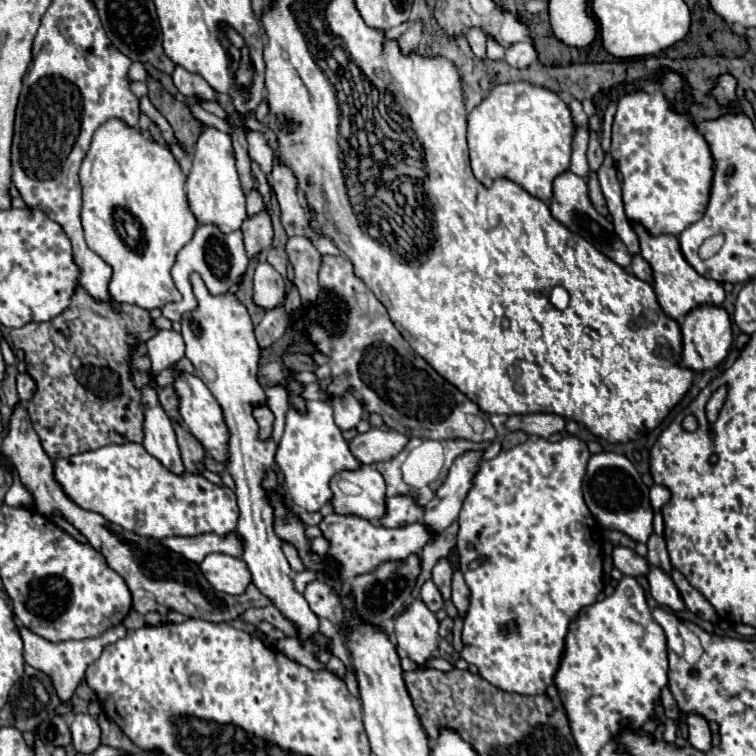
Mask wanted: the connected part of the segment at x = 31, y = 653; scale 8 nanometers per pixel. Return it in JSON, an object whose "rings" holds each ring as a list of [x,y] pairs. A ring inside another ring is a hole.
{"rings":[[[20,625],[20,637],[24,641],[24,661],[28,665],[32,665],[34,669],[46,673],[56,689],[56,695],[60,697],[60,701],[70,701],[76,687],[80,685],[80,681],[84,679],[86,669],[100,657],[102,649],[108,643],[116,643],[118,639],[122,639],[126,635],[126,627],[124,625],[116,625],[112,629],[108,629],[104,635],[96,637],[96,639],[80,639],[80,641],[60,641],[60,643],[52,643],[32,631],[28,631],[24,625]]]}

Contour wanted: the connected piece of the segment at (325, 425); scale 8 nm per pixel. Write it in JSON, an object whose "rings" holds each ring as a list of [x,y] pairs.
{"rings":[[[308,401],[306,415],[300,415],[292,407],[288,409],[286,429],[276,451],[276,463],[284,471],[292,503],[306,511],[320,511],[320,507],[330,505],[330,479],[340,471],[354,471],[360,467],[360,461],[348,451],[348,443],[334,423],[330,405],[324,401]]]}

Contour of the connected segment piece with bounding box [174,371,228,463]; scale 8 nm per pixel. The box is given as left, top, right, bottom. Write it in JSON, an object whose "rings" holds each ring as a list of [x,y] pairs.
{"rings":[[[180,371],[174,377],[174,391],[178,395],[178,413],[182,417],[182,423],[188,427],[188,431],[192,431],[192,435],[196,435],[196,439],[200,439],[200,443],[210,451],[210,455],[220,461],[226,463],[228,459],[228,429],[222,417],[222,409],[216,401],[216,397],[208,391],[208,387],[202,383],[202,379],[198,375]]]}

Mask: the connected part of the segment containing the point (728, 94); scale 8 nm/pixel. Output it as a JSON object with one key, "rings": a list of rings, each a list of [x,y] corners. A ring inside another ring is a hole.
{"rings":[[[722,75],[722,77],[718,77],[718,83],[716,83],[716,89],[714,89],[712,95],[720,103],[728,103],[736,97],[734,91],[736,91],[736,79],[732,75]]]}

